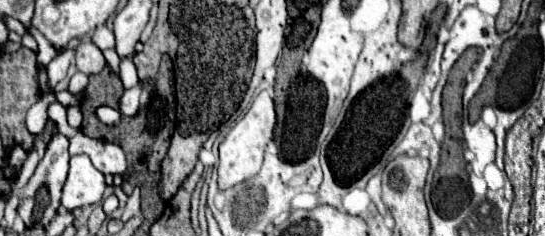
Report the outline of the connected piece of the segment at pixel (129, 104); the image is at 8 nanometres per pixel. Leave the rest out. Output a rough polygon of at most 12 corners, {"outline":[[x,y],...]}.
{"outline":[[143,83],[127,89],[119,99],[123,115],[135,115],[141,101]]}

